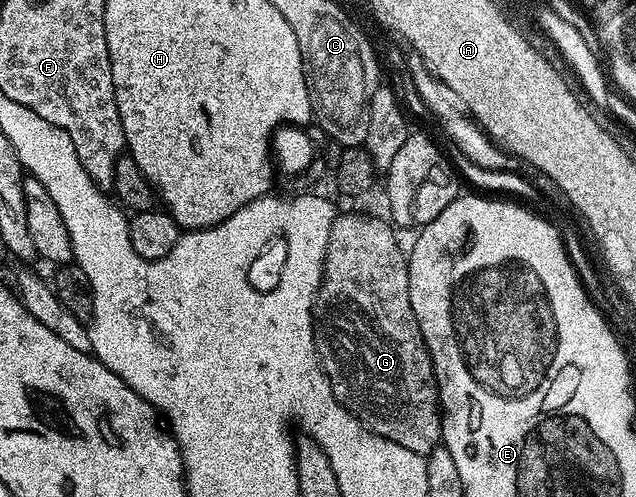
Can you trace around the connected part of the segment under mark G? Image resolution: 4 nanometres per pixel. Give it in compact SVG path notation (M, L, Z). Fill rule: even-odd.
M346 212L343 216L342 213L335 215L332 222L332 234L329 235L326 246L322 284L314 299L314 342L318 350L318 358L322 362L322 369L326 372L326 377L330 379L334 396L343 407L380 438L387 439L388 442L396 442L396 446L404 446L404 450L412 450L416 454L428 457L434 448L442 444L442 410L438 403L438 379L434 376L434 363L428 346L424 342L424 334L420 334L420 322L416 322L416 314L412 310L407 253L398 245L398 240L394 237L395 229L385 219L383 220L378 216L365 216L362 212Z

